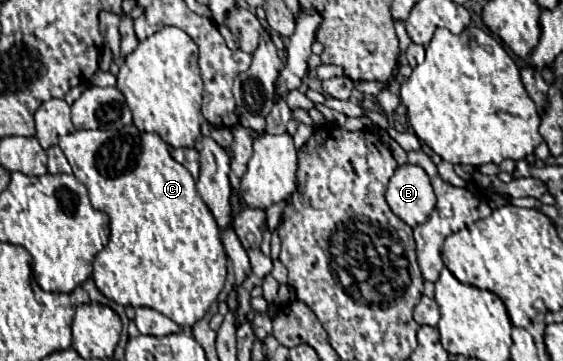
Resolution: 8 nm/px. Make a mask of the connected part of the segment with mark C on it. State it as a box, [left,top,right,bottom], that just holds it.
[60,124,226,326]

